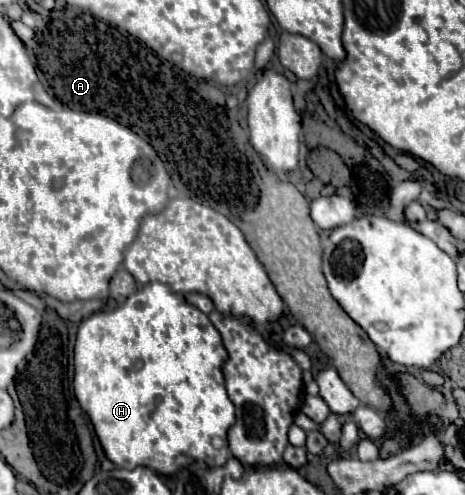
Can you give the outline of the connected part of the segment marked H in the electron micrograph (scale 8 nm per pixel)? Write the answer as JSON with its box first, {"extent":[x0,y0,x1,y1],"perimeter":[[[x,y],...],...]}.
{"extent":[74,282,234,476],"perimeter":[[[148,282],[142,288],[138,288],[136,292],[132,292],[120,306],[116,306],[112,310],[94,312],[86,320],[82,320],[82,324],[78,328],[76,346],[74,346],[74,368],[76,368],[74,394],[82,406],[82,410],[90,416],[108,460],[112,460],[120,468],[134,470],[136,466],[146,466],[158,474],[168,476],[168,474],[176,472],[178,468],[192,464],[196,460],[204,460],[208,466],[224,466],[230,456],[226,432],[234,424],[234,404],[226,394],[224,376],[222,376],[222,362],[224,360],[226,360],[226,350],[222,346],[222,338],[220,338],[218,330],[212,326],[212,322],[208,320],[208,316],[204,312],[200,312],[196,306],[188,304],[184,294],[174,292],[170,286],[160,284],[160,282]]]}

